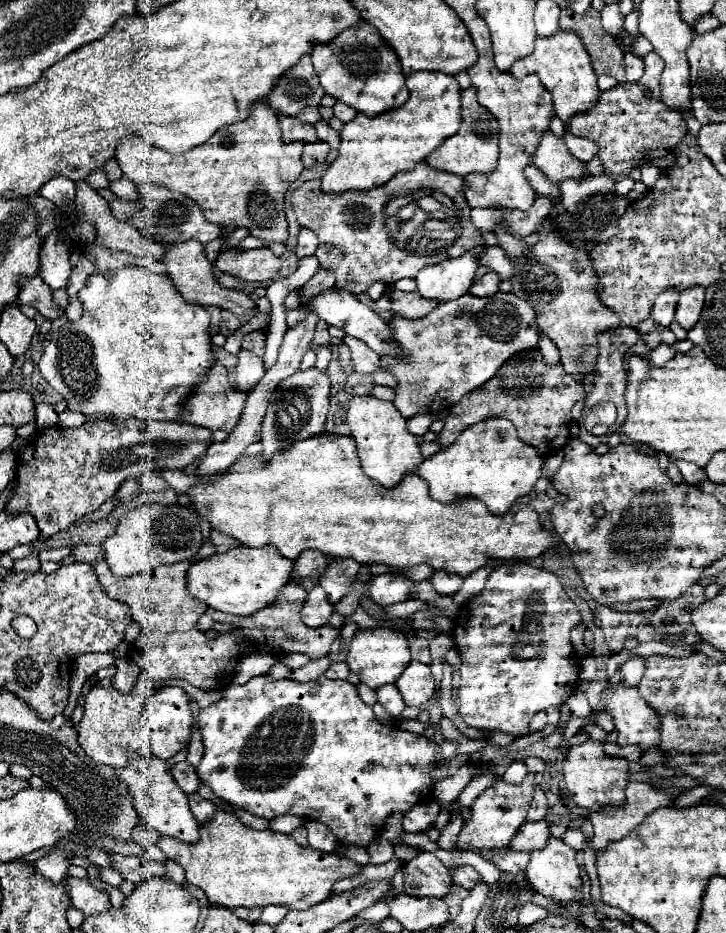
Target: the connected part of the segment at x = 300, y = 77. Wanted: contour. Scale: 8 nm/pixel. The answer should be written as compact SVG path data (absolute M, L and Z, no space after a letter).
M304 56L300 64L290 68L274 86L270 94L272 108L284 112L284 114L298 114L302 108L308 106L320 106L320 100L326 92L322 90L316 72L312 68L310 56Z

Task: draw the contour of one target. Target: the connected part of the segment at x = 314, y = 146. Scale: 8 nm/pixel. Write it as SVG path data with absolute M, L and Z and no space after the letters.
M312 142L304 144L304 166L312 168L322 162L326 162L326 156L330 152L330 146L326 142Z

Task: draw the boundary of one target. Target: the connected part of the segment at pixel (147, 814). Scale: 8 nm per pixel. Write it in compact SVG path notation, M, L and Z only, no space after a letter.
M134 756L130 766L116 770L118 778L124 780L130 788L130 796L134 798L134 806L140 812L140 818L146 826L158 830L162 836L170 836L170 838L178 838L182 842L194 844L200 840L198 834L198 820L194 818L194 814L190 812L188 806L188 796L184 794L184 790L180 790L180 786L176 786L174 776L170 774L170 764L160 760L160 758L142 758L142 756Z

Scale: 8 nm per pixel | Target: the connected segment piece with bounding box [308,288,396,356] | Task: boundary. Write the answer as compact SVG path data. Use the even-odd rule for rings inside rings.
M332 288L332 290L326 290L322 292L320 296L312 298L308 302L308 308L316 310L316 314L328 322L330 326L336 326L336 328L342 328L348 336L354 336L358 340L362 340L370 350L374 350L378 356L392 356L396 354L396 346L394 346L394 338L392 338L392 332L390 332L390 326L384 322L384 318L380 314L376 314L374 310L370 310L364 302L360 302L354 294L346 292L346 290L338 290L338 288Z

